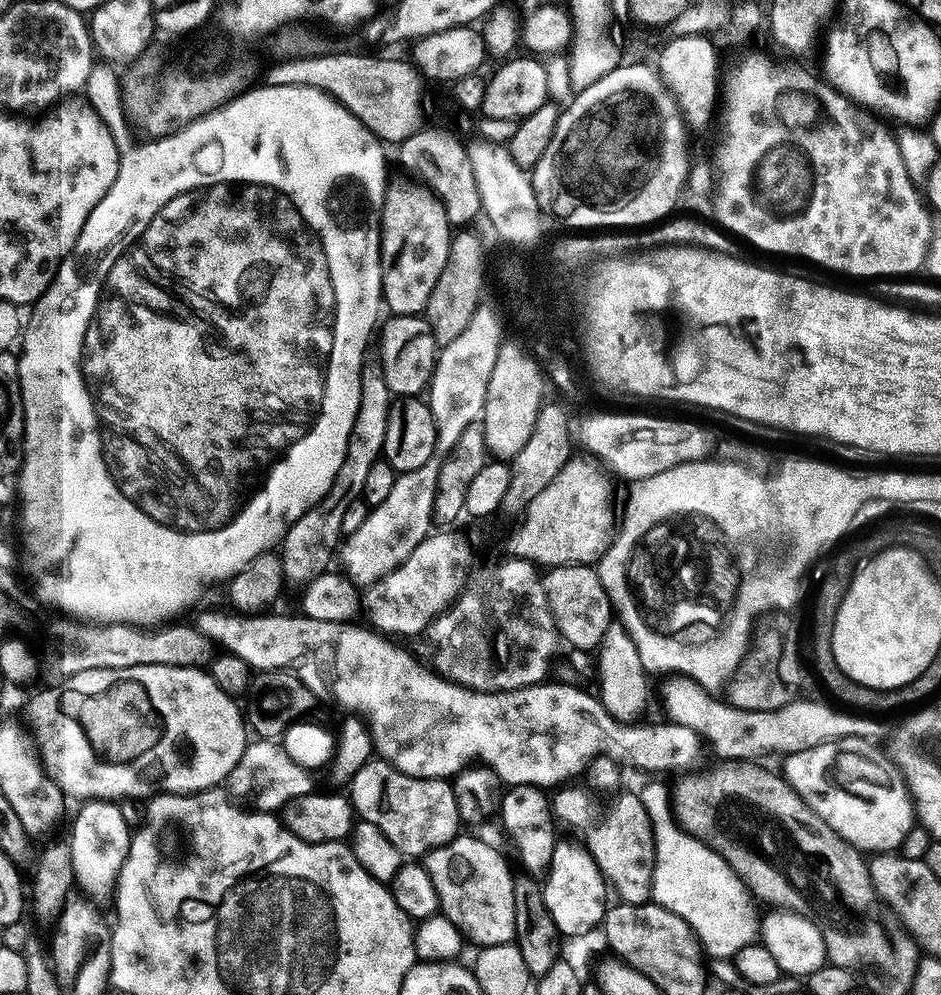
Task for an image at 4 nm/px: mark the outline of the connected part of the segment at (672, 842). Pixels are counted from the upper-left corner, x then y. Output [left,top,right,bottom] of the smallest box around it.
[638,784,758,957]

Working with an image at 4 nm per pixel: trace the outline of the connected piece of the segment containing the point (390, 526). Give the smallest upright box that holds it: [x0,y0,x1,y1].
[338,458,441,586]

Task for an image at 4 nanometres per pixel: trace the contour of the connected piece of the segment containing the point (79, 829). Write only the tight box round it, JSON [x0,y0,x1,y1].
[68,800,132,896]

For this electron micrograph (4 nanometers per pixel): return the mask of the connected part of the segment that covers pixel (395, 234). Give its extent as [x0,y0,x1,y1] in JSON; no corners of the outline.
[380,183,453,316]

